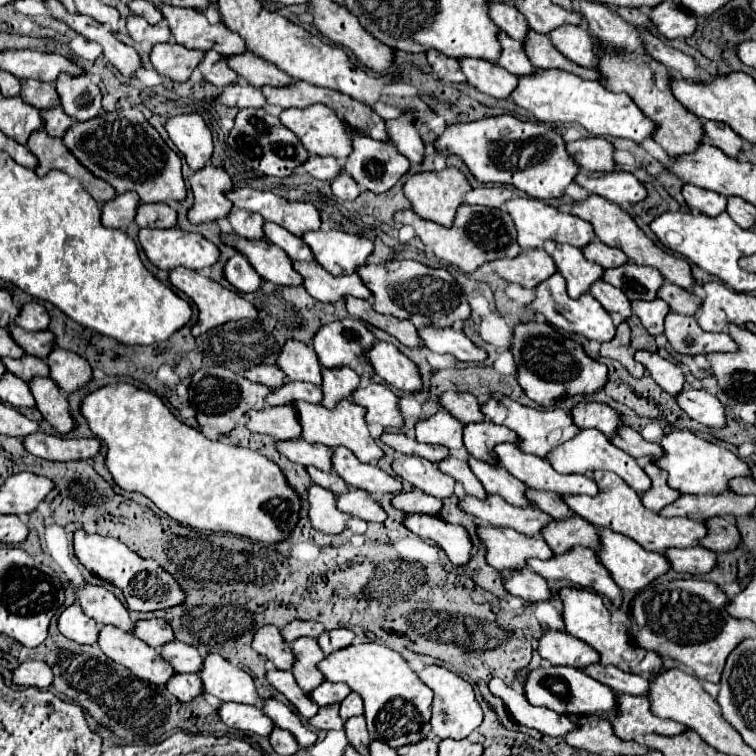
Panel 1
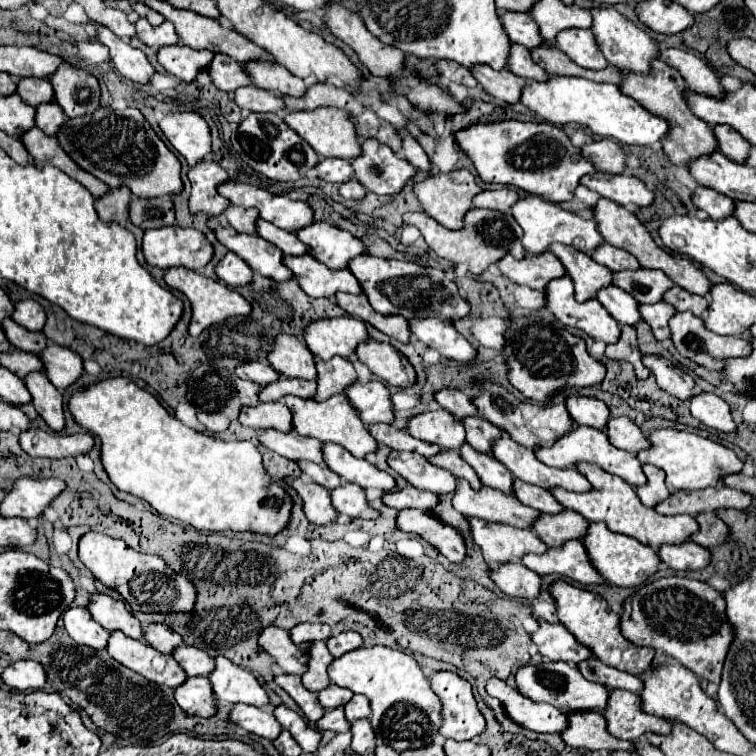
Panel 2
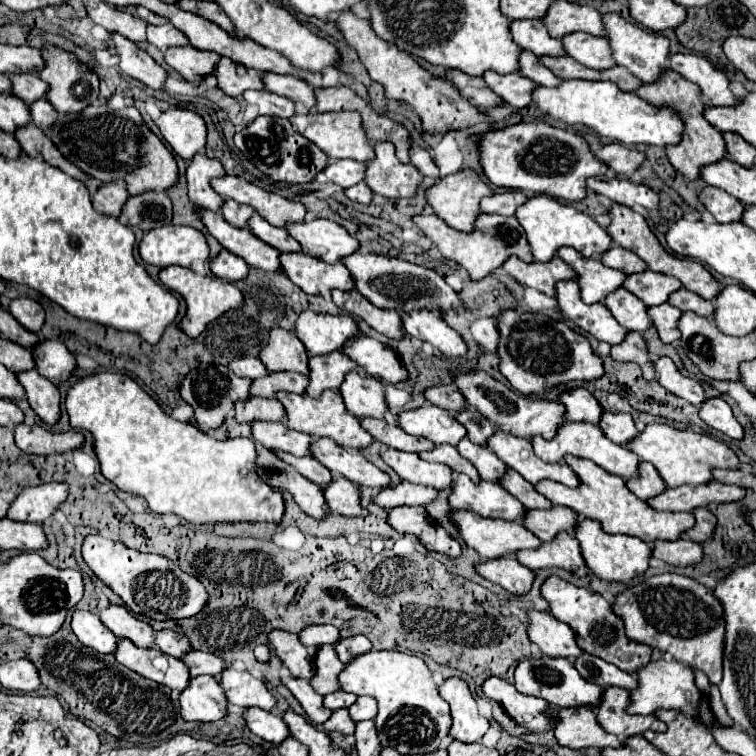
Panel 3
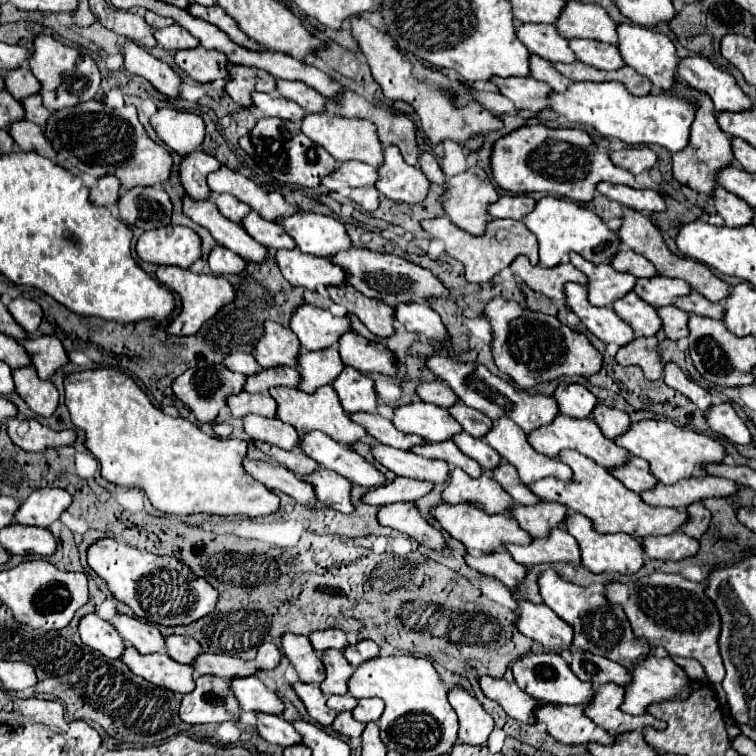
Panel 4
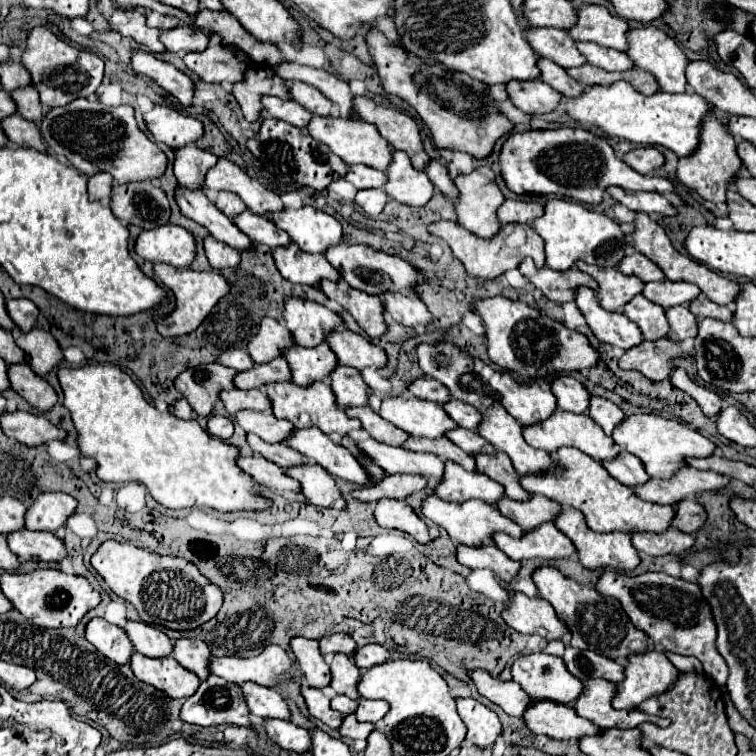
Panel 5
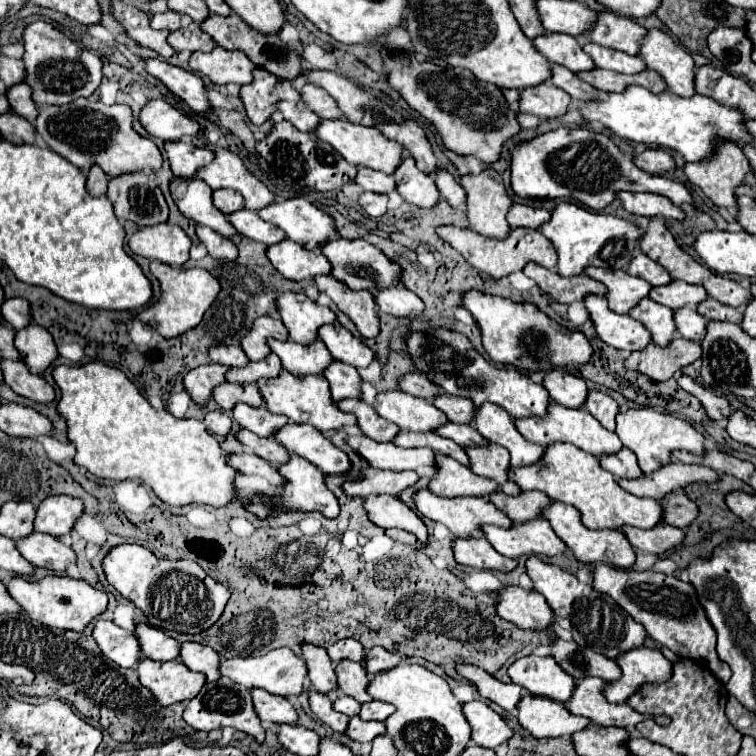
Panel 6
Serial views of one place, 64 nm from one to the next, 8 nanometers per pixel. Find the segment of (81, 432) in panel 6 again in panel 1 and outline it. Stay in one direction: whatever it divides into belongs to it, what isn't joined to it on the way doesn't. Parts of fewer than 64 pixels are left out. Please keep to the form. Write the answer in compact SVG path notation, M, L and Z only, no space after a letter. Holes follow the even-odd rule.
M110 384L88 394L80 406L88 426L96 438L106 442L106 466L114 482L130 492L148 496L170 518L198 530L232 532L266 544L286 540L300 520L300 494L288 484L276 462L260 456L250 448L228 446L206 438L200 430L180 422L160 396L140 390L132 384Z

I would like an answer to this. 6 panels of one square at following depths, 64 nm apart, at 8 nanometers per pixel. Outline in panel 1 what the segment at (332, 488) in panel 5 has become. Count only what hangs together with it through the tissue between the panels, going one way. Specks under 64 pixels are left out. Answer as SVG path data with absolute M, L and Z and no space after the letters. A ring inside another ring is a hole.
M350 488L350 492L338 496L336 502L338 502L338 508L342 512L352 514L356 518L362 518L366 522L384 522L388 518L384 508L376 500L372 500L370 494L364 490Z

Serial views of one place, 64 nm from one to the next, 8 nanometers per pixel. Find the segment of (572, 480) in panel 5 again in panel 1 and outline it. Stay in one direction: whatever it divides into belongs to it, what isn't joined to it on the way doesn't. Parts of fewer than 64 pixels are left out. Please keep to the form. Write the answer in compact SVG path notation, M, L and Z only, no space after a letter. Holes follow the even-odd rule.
M596 474L594 476L600 492L596 496L564 496L566 504L574 510L574 514L582 516L586 522L596 528L610 528L620 532L634 542L638 542L648 552L666 552L668 548L690 548L696 546L706 536L706 526L702 522L690 518L662 518L644 508L640 502L640 494L634 492L622 478L616 474Z

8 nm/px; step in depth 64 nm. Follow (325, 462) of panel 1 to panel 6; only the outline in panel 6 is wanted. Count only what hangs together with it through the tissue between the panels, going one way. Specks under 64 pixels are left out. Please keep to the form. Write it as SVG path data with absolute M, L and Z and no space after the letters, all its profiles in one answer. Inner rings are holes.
M240 404L232 412L234 412L234 420L242 428L258 434L260 438L274 436L284 424L288 424L288 418L282 418L280 414L270 414L266 408L252 408L252 406Z

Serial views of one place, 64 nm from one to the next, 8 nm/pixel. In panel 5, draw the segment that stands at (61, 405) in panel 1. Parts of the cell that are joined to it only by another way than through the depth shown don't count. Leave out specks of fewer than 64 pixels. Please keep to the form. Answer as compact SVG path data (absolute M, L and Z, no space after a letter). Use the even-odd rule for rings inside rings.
M28 364L8 366L8 378L12 390L16 390L32 408L40 410L42 414L54 408L58 400L56 390L44 378L38 378Z

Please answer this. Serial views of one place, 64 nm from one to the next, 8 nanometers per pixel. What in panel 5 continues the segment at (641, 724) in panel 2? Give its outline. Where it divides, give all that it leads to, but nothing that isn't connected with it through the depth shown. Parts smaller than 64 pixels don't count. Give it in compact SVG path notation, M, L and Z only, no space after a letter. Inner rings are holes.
M588 680L582 698L574 704L580 716L588 718L596 726L608 728L638 728L644 722L652 722L656 726L668 726L666 718L654 718L640 710L614 710L612 700L618 694L618 684L606 680Z

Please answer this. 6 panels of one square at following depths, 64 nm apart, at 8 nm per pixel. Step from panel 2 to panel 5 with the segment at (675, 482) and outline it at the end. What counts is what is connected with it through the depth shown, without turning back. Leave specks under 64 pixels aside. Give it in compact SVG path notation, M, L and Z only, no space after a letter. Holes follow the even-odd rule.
M656 414L626 416L626 420L616 426L612 438L618 446L624 446L630 454L638 456L644 462L644 468L650 478L670 480L678 470L686 468L686 458L708 458L716 450L716 444L710 442L706 436L680 424L678 420L660 418Z

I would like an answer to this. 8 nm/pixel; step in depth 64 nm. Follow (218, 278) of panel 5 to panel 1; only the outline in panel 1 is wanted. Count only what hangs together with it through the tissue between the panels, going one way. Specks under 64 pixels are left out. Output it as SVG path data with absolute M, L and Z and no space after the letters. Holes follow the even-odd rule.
M174 268L170 272L170 282L182 290L198 308L198 324L192 328L192 334L194 336L200 336L220 324L226 324L226 322L238 322L238 320L246 320L246 318L258 318L258 310L254 308L254 304L250 304L248 300L244 300L240 294L224 288L222 284L214 282L212 278L208 276L202 276L200 272L194 272L194 270L188 270L188 268Z

